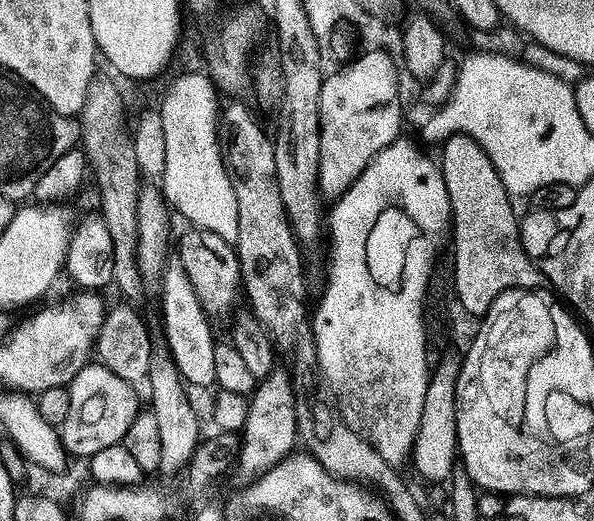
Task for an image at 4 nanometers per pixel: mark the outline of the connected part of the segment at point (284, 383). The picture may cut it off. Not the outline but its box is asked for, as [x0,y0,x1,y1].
[236,368,297,481]

